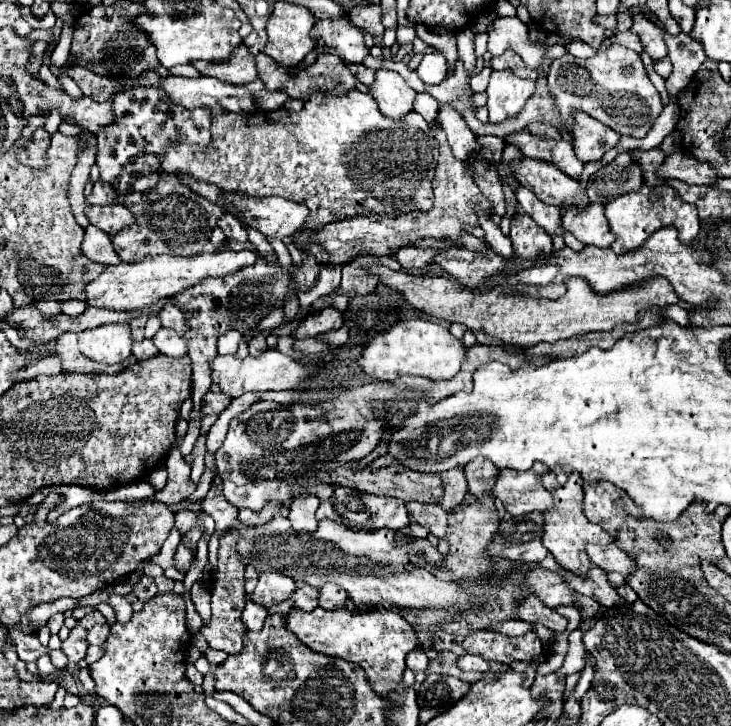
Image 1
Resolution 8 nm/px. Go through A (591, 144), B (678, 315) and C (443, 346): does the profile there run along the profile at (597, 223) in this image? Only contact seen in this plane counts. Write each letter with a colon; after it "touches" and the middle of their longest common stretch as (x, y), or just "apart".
A: apart
B: apart
C: apart

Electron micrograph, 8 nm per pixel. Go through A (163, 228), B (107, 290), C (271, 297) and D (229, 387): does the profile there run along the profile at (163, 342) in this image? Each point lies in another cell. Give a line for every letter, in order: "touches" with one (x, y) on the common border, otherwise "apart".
A: apart
B: apart
C: touches (186, 345)
D: apart

